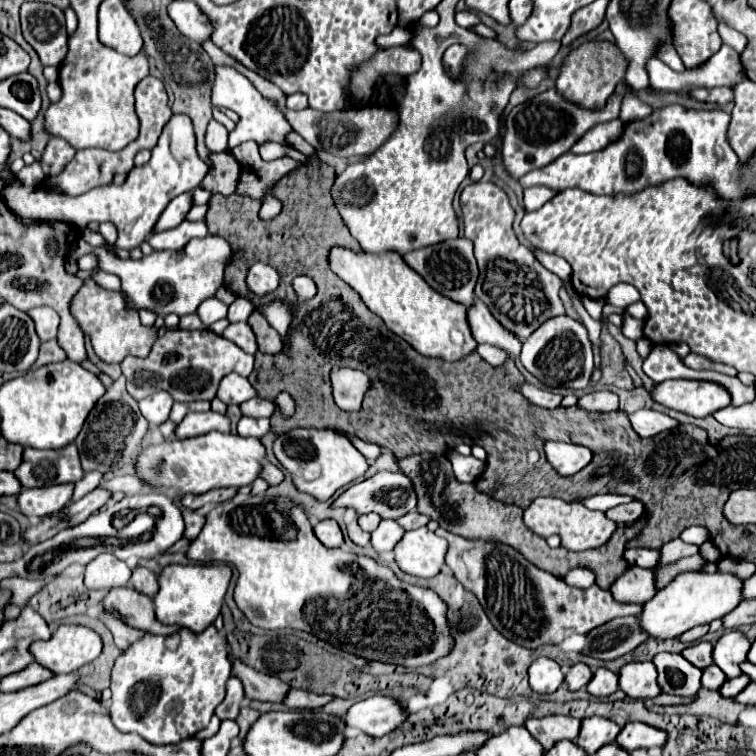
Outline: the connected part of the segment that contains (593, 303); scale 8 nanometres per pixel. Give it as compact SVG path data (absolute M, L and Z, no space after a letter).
M584 298L584 306L588 308L588 314L596 320L602 320L602 308L604 308L604 300L588 300Z

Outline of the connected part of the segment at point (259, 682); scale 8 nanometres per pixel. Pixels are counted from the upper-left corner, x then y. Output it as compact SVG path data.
M230 656L230 660L232 660L232 676L236 676L242 682L244 694L250 700L282 702L284 692L290 688L288 684L284 684L278 676L264 674L264 672L250 668L248 664L244 664L242 660L238 660L234 656Z

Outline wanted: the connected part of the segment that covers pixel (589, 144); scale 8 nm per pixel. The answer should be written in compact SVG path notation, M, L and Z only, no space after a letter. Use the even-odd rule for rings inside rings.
M612 120L608 124L600 124L598 128L592 128L592 132L588 132L578 144L576 148L572 148L574 154L588 154L588 152L596 152L606 148L608 144L616 142L622 136L624 124L620 120Z

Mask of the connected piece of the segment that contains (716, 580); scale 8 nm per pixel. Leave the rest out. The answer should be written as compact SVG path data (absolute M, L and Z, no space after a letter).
M728 572L680 574L672 584L668 584L668 588L656 592L656 596L644 604L644 612L640 614L642 628L652 638L678 638L680 634L684 634L694 626L710 624L712 620L718 620L720 616L732 612L736 604L744 600L742 588L744 588L744 580Z

